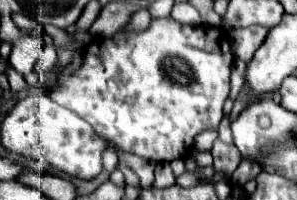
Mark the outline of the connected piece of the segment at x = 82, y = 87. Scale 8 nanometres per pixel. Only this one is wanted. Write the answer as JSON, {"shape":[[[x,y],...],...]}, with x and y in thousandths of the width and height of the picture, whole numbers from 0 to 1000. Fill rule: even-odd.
{"shape":[[[529,90],[495,150],[394,160],[374,190],[306,210],[279,250],[279,320],[199,380],[192,420],[158,450],[158,480],[266,570],[340,690],[407,750],[508,810],[576,810],[630,780],[670,660],[731,650],[751,590],[751,520],[771,480],[778,320],[778,210],[751,140],[616,130],[576,90]]]}

